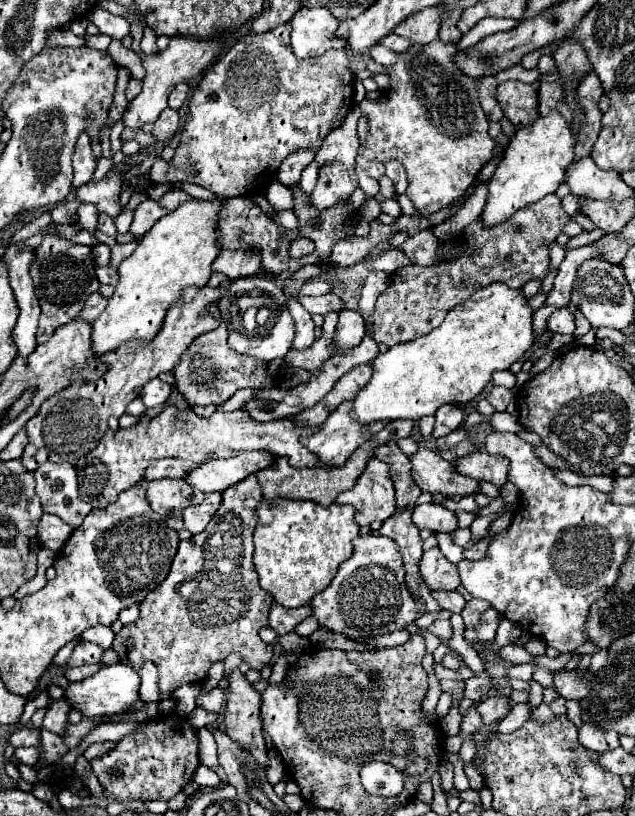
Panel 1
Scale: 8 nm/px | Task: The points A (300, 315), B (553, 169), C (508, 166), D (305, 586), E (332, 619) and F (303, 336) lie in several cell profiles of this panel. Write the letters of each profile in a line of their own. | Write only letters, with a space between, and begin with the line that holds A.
A F
B C
D
E

